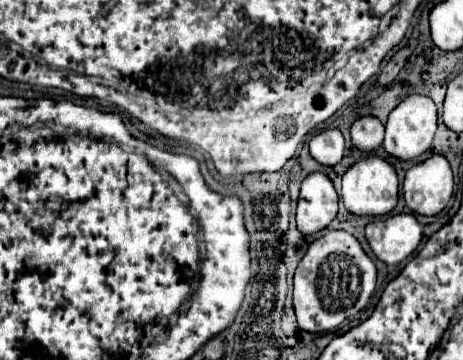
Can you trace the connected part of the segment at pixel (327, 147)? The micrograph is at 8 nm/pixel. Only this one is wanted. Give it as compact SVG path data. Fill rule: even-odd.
M328 128L310 140L310 154L322 166L336 166L344 156L344 138L338 128Z

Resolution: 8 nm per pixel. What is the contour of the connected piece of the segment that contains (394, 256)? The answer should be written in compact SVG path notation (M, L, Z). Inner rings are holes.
M398 214L386 222L368 224L366 240L378 260L388 266L398 266L418 248L422 240L422 226L414 214Z

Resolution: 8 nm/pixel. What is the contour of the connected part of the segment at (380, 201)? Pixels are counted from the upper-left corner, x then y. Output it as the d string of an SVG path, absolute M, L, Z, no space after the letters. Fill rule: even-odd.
M368 156L366 160L350 166L342 176L340 200L346 210L356 216L384 216L392 212L398 202L398 176L392 164L378 156Z

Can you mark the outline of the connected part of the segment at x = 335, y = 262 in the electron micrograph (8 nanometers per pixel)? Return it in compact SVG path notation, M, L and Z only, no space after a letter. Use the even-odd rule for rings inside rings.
M332 230L314 240L294 274L294 312L298 326L310 334L334 332L342 322L366 308L376 288L376 266L354 236Z

